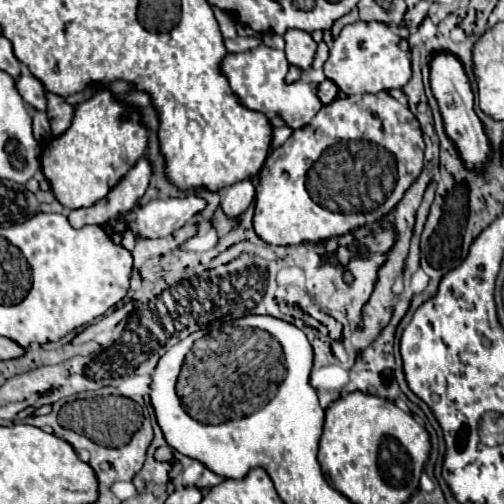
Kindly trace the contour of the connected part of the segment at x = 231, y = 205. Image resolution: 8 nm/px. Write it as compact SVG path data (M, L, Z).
M249 179L227 187L227 191L221 193L221 209L223 209L223 213L229 219L239 217L251 205L253 195L255 195L255 185Z

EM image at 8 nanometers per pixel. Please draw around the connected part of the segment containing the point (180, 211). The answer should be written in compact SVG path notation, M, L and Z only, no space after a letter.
M195 195L181 199L159 197L143 207L135 207L135 219L127 221L127 227L131 227L133 235L147 235L147 239L157 239L183 227L185 221L191 221L203 207L205 201Z

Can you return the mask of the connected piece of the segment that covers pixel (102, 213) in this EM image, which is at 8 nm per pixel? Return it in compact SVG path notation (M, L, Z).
M139 159L127 175L103 197L95 207L81 207L69 213L69 223L75 229L81 229L85 225L105 225L107 221L115 219L119 213L133 209L139 201L139 197L145 195L151 179L151 165L147 159Z

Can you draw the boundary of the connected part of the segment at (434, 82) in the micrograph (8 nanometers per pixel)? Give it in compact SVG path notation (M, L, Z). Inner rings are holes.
M447 51L435 53L429 63L429 83L431 93L437 100L439 111L441 111L445 131L447 131L449 139L455 143L459 157L463 159L463 163L467 163L467 167L471 167L475 171L483 171L483 167L487 165L487 159L491 157L491 143L487 139L481 119L477 117L477 113L473 109L475 95L473 95L473 89L471 89L463 63L459 63L459 59L455 59L455 55L451 55Z

